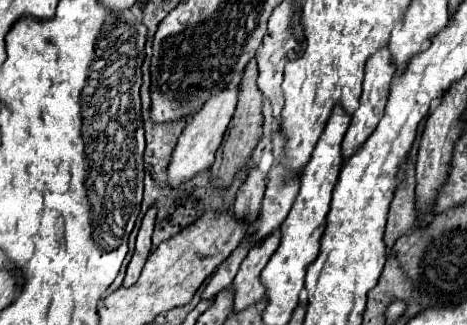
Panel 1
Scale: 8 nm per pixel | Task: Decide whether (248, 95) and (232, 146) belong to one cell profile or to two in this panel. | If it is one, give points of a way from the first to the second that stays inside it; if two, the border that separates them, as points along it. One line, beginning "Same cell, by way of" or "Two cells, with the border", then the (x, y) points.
Same cell, by way of (242, 121)

